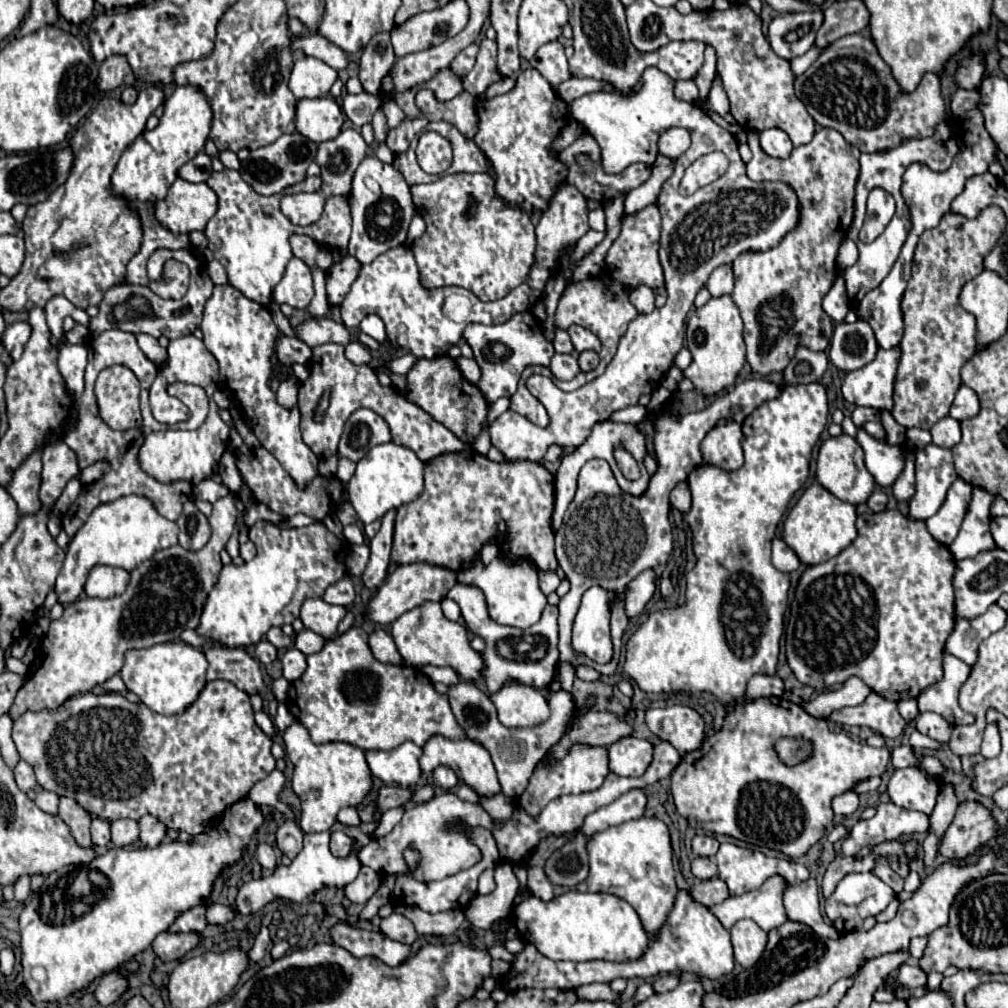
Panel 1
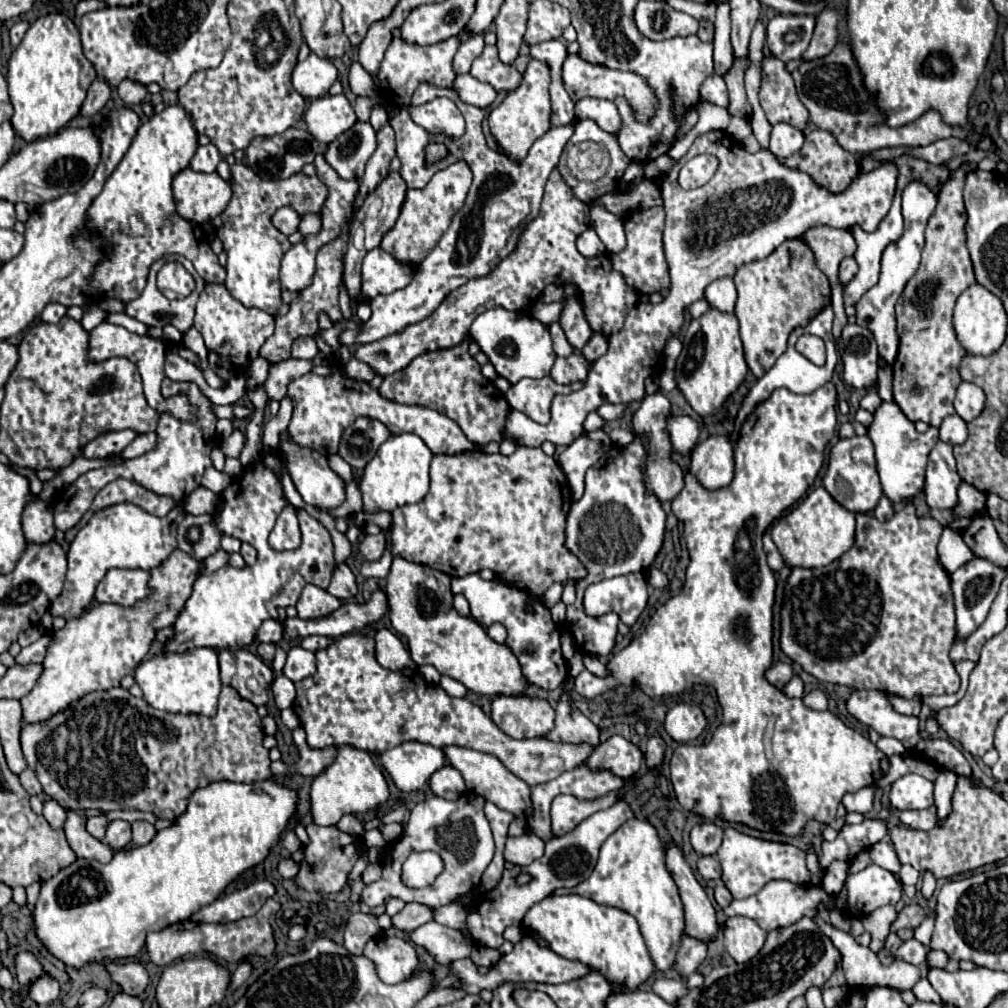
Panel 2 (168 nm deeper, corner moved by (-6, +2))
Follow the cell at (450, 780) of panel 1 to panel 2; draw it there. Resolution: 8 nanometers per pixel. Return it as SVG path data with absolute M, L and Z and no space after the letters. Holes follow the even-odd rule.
M445 765L445 767L437 769L437 771L431 775L429 787L431 787L431 791L433 791L437 797L443 797L443 799L449 799L449 801L459 799L459 797L467 791L461 773L459 773L455 767L451 767L451 765Z

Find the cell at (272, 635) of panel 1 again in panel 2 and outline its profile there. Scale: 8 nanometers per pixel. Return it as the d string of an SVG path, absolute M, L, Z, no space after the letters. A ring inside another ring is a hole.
M265 621L257 633L257 639L263 643L279 643L283 637L283 625L279 621Z

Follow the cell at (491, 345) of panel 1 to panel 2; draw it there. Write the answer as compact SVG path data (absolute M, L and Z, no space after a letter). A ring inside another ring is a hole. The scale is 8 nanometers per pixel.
M491 309L481 313L473 325L469 335L473 341L481 347L481 351L487 355L491 365L495 367L497 375L507 379L511 385L525 377L545 377L549 375L553 361L555 361L555 351L551 347L551 337L549 337L549 327L537 321L529 313L507 313L505 309Z

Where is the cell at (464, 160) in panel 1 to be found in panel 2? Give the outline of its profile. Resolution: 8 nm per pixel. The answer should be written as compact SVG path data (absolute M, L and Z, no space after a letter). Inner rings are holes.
M431 141L427 147L425 147L425 161L429 163L429 165L433 165L433 163L439 163L439 161L443 161L445 157L447 157L447 147L443 145L443 143L435 143L435 141Z

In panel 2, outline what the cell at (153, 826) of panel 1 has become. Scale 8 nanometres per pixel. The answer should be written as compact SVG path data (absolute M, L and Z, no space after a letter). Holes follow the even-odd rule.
M135 821L133 823L133 843L135 845L147 845L157 835L157 829L147 821Z

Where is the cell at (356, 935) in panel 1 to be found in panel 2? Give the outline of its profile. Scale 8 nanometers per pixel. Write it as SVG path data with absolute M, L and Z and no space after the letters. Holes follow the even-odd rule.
M377 935L365 945L363 955L375 963L383 983L399 983L417 969L415 947L403 937Z

